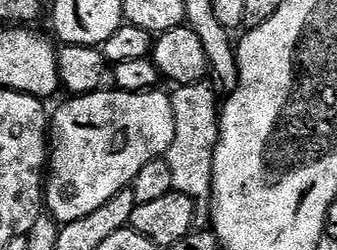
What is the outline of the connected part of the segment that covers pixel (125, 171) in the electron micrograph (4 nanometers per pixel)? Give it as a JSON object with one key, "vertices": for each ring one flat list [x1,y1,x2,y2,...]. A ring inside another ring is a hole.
{"vertices":[[101,89,92,91,88,95,77,95,69,98,69,103,64,103,57,109,56,115,50,119,50,166,46,171,46,211,51,215,57,223,63,225,65,223,73,223,82,217,86,217,90,213,94,213,94,209,98,209,98,205,106,205,106,201,110,201,110,197,114,197,118,192,125,190,133,181,134,177,138,177,138,169,142,169,142,165,150,165,150,161,164,157,171,147,171,143,175,137,175,117,172,108,172,96,168,91,160,91,161,89,153,89,150,91,122,91,119,89]]}

